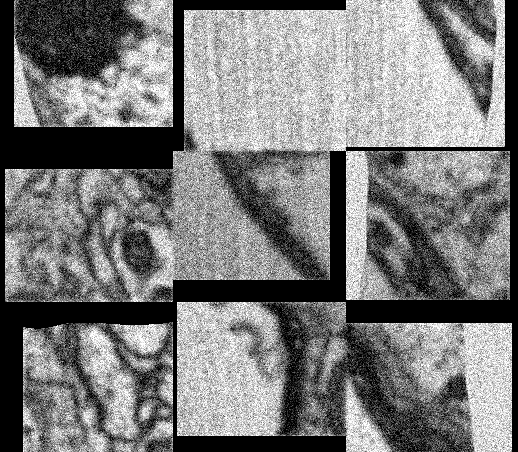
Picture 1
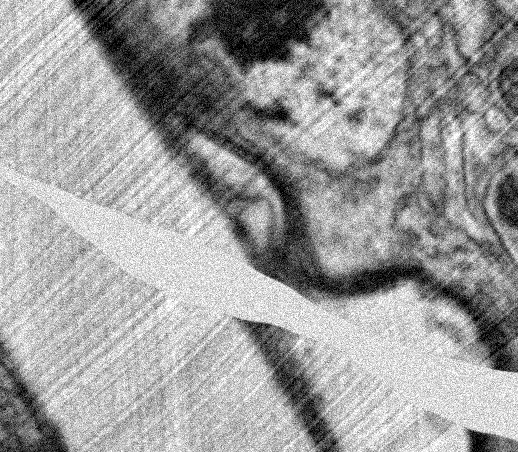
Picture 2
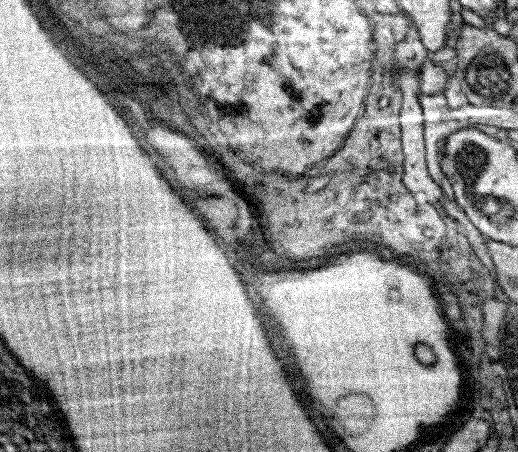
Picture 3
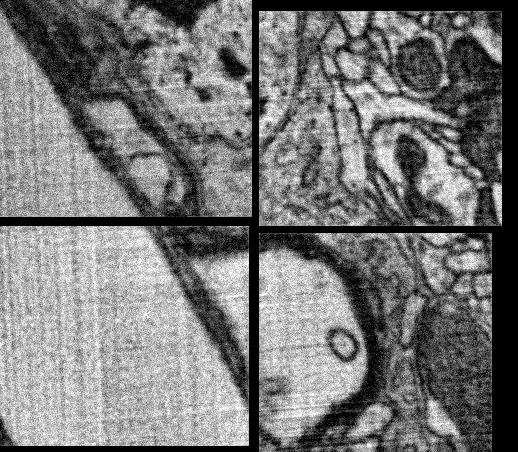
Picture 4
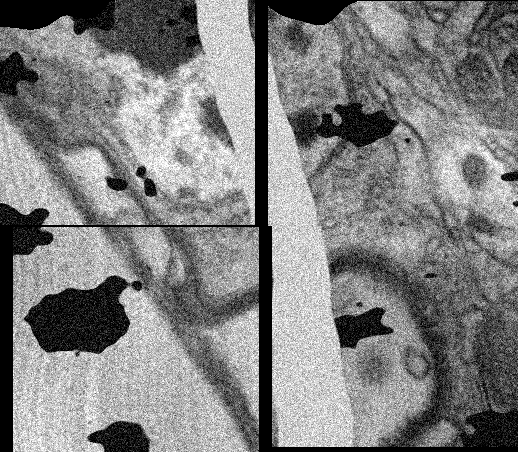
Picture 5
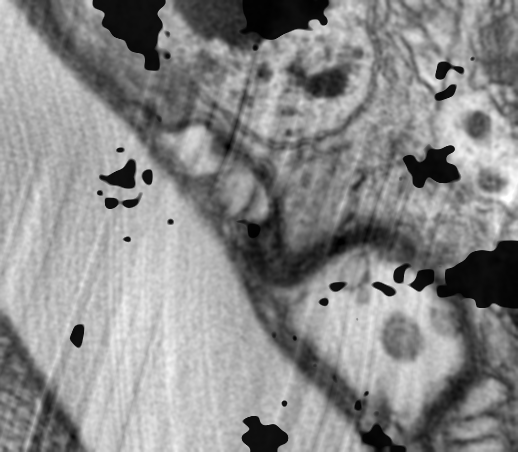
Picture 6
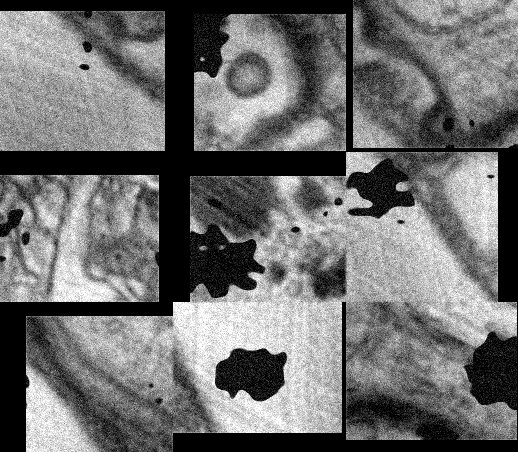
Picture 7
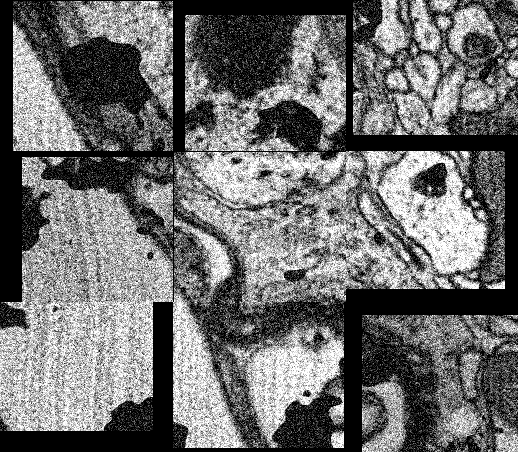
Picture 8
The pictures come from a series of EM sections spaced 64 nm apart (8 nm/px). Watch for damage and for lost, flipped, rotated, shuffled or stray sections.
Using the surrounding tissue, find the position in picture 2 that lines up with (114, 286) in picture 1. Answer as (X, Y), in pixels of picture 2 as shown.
(494, 244)

